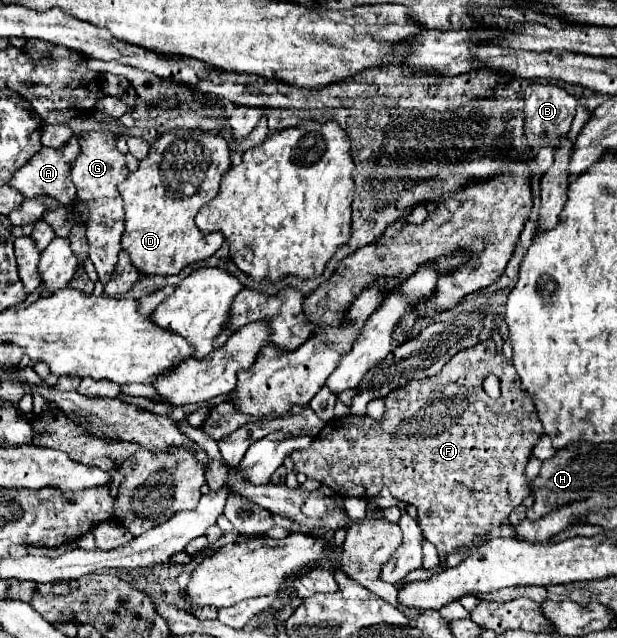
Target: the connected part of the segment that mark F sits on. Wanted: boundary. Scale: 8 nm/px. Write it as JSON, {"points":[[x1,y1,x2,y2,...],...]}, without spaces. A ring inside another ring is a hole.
{"points":[[488,340,450,358,444,370,436,376,414,380,392,390,386,396,386,412,382,420,354,414,332,418,308,450,292,454,292,462,296,472,304,472,308,478,318,480,344,498,372,500,380,494,382,486,386,486,394,498,416,506,418,516,424,516,424,520,420,520,424,538,432,542,438,552,450,554,456,546,468,546,472,538,484,536,494,526,504,524,510,512,524,502,530,494,524,468,540,434,542,422,534,410,530,394,522,392,514,366,496,352,494,340],[488,374,500,378,502,394,496,400,490,398,482,386]]}

